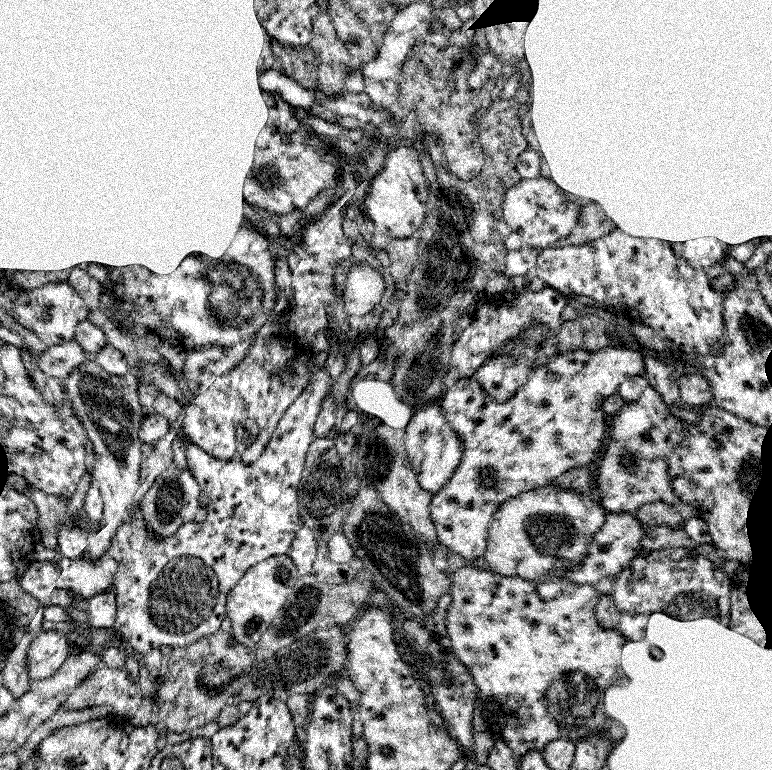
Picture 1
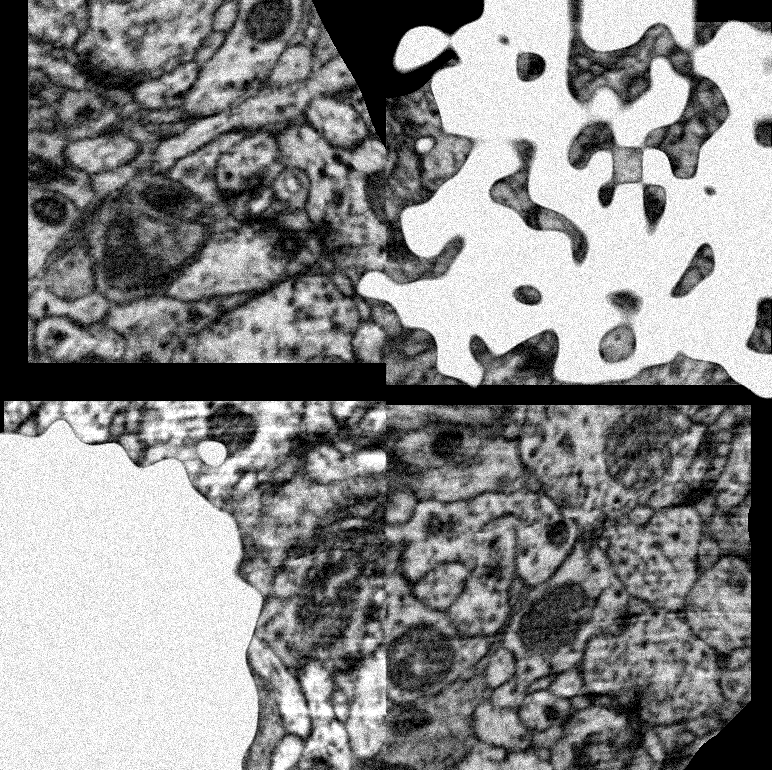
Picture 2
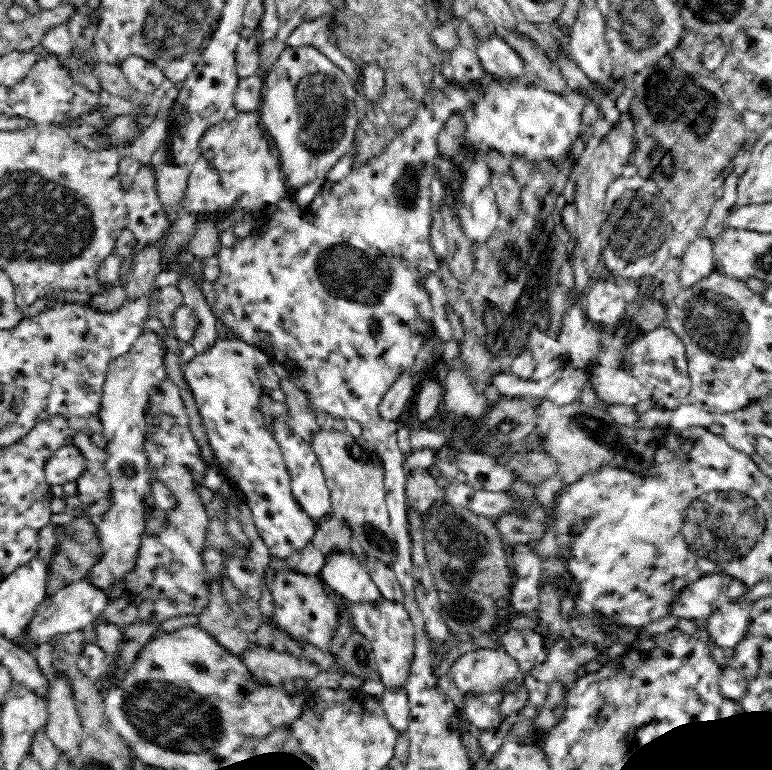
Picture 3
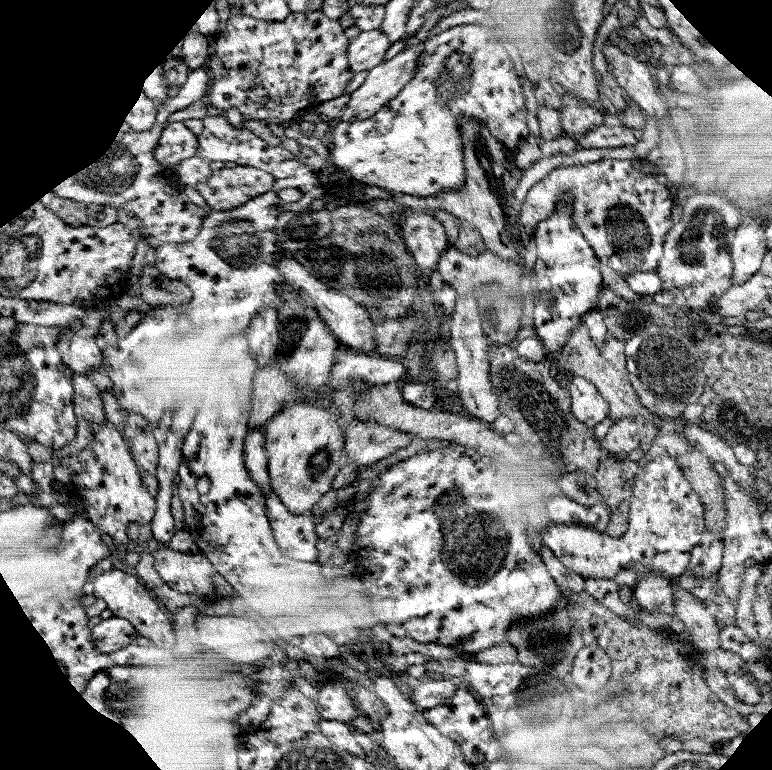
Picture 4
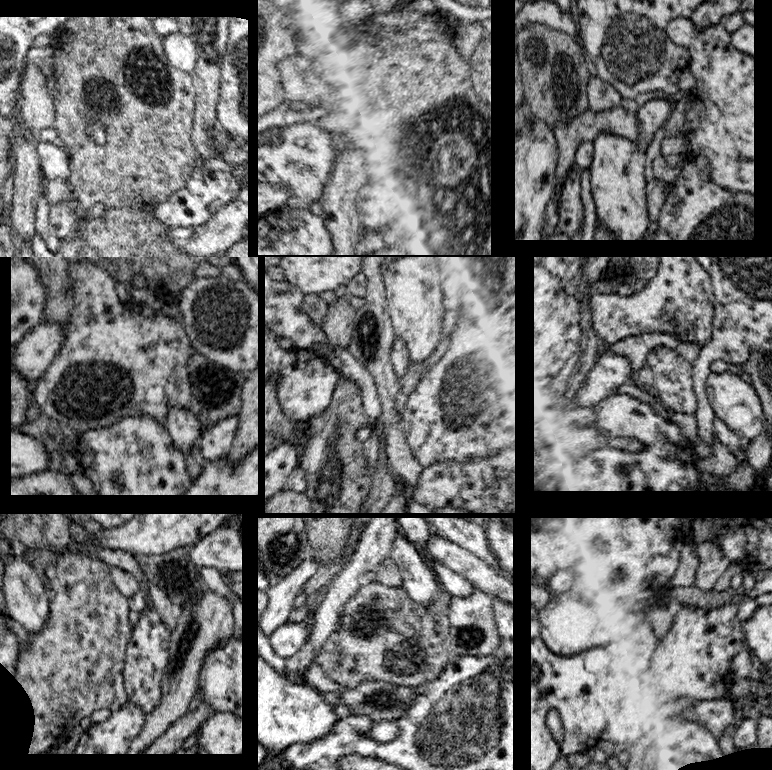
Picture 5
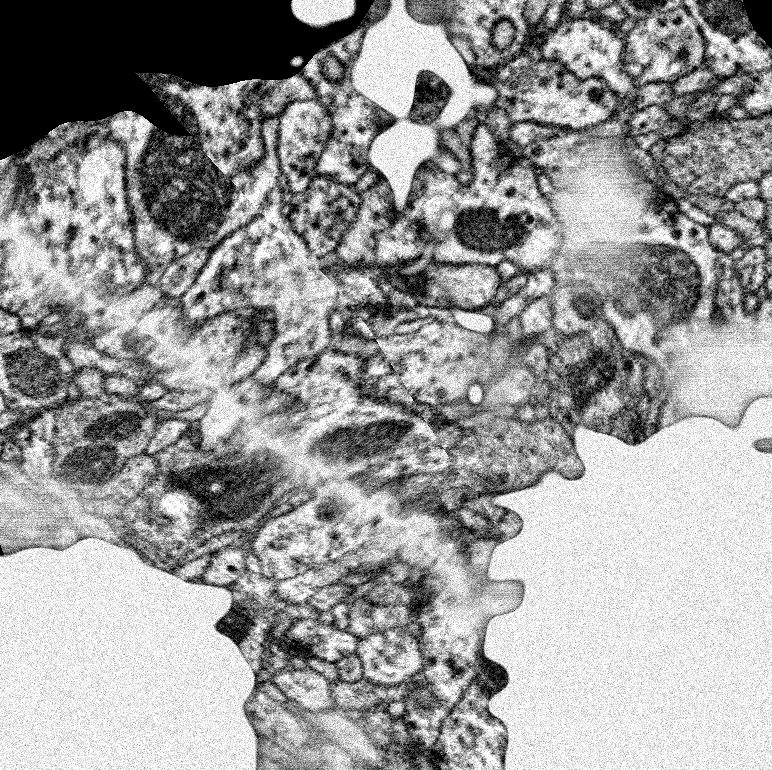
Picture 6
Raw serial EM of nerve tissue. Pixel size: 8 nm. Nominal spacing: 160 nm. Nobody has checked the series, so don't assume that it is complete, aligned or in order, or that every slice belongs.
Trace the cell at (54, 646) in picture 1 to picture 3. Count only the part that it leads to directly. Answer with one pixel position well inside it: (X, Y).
(73, 607)

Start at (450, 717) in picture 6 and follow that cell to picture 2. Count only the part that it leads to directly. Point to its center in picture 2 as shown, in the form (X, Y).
(539, 710)

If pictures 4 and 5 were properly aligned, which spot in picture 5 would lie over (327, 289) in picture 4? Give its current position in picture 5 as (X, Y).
(430, 641)

